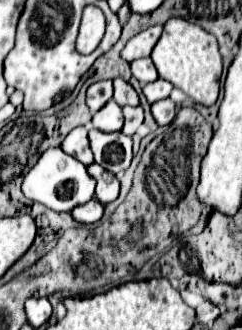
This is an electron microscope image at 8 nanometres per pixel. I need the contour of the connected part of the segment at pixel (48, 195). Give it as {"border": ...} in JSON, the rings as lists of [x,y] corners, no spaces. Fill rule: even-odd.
{"border":[[[61,147],[43,151],[39,161],[23,175],[23,195],[55,211],[71,211],[77,205],[87,203],[93,197],[93,191],[95,179],[87,173],[87,167],[77,159],[69,157]]]}

